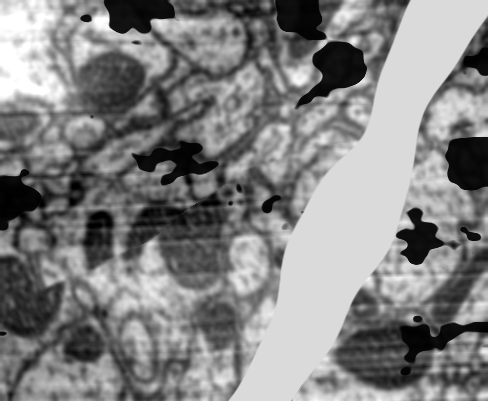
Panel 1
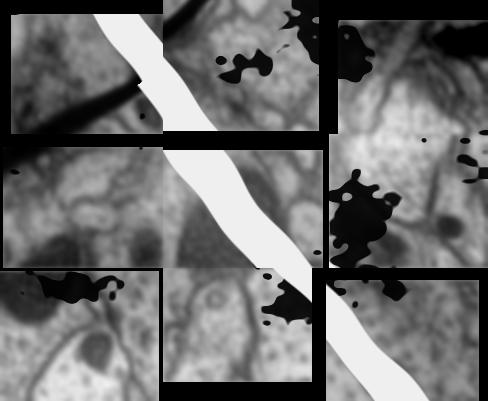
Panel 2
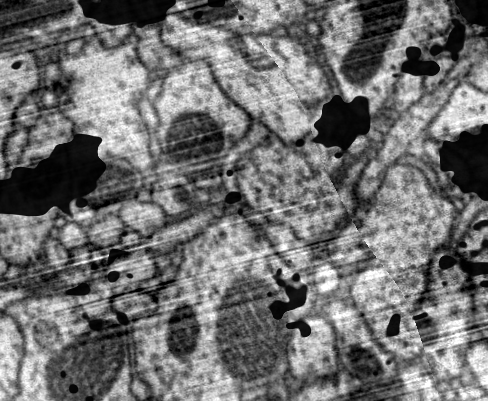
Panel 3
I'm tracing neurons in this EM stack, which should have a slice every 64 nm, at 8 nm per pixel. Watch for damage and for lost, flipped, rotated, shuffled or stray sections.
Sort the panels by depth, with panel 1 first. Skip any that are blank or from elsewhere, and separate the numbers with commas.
1, 3, 2

